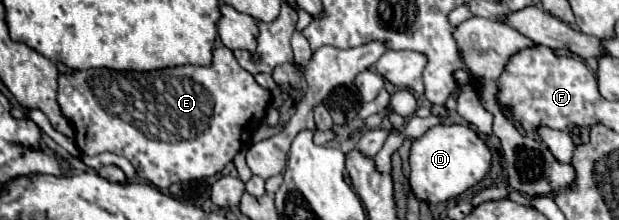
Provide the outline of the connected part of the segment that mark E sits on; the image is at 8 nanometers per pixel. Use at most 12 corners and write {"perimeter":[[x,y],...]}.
{"perimeter":[[210,66],[62,72],[86,156],[166,190],[224,170],[270,92]]}

